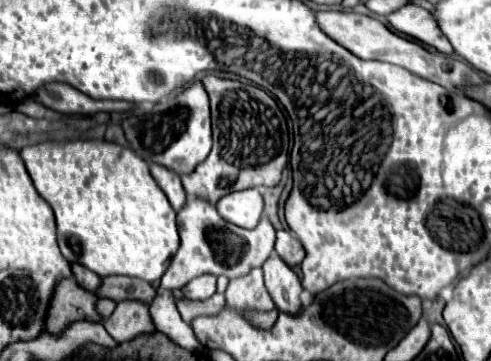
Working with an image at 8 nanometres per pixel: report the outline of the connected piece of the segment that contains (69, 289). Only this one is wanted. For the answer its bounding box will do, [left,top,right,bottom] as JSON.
[46,278,102,334]

